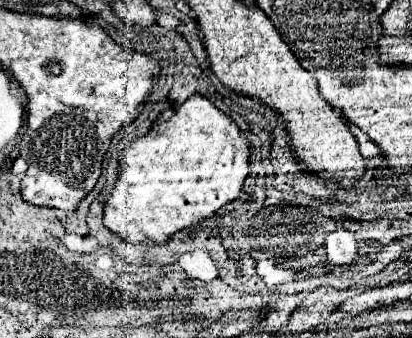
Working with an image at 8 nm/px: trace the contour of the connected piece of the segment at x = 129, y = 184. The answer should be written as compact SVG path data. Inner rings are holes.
M191 94L173 116L155 124L147 134L135 138L123 152L115 188L105 202L105 226L131 244L163 244L177 230L189 228L215 214L223 204L235 200L249 176L253 146L241 128L201 94Z

